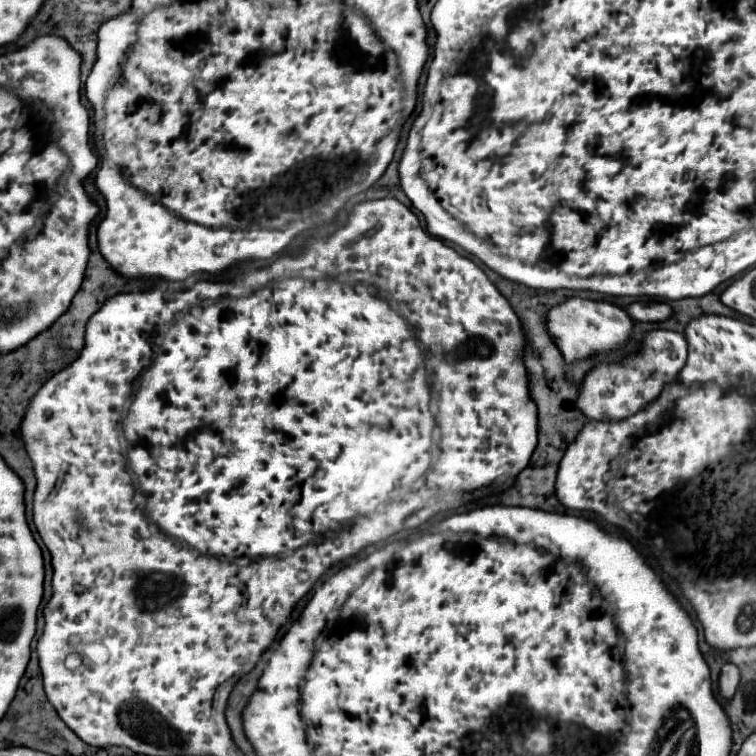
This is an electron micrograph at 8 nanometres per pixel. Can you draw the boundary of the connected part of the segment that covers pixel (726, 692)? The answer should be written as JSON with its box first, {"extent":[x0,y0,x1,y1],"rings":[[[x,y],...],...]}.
{"extent":[719,663,739,699],"rings":[[[727,663],[723,665],[721,669],[721,675],[719,675],[719,693],[723,699],[731,699],[733,693],[735,693],[735,687],[739,683],[739,671],[735,665]]]}

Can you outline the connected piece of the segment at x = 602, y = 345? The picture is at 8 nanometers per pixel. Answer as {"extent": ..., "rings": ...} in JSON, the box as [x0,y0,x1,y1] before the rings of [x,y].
{"extent":[547,297,633,363],"rings":[[[573,297],[565,303],[553,307],[547,315],[547,329],[555,337],[555,343],[563,351],[563,357],[567,363],[573,363],[575,359],[583,359],[595,351],[609,351],[617,345],[623,345],[631,335],[633,319],[621,309],[607,301],[591,301]]]}

